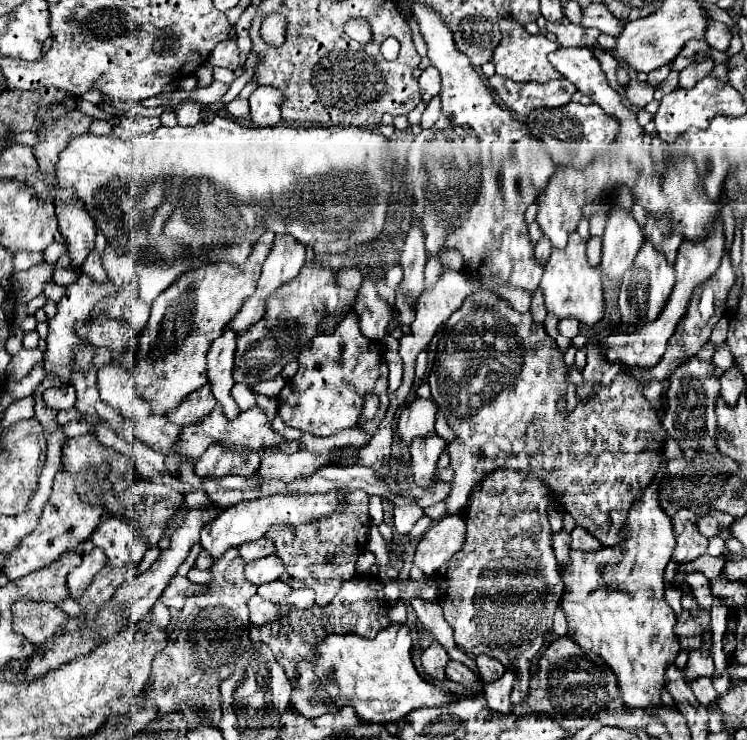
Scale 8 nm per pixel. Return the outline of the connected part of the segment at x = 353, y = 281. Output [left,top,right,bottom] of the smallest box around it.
[337,269,363,291]

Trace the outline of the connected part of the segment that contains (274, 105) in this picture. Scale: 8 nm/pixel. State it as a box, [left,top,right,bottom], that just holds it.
[249,87,281,127]

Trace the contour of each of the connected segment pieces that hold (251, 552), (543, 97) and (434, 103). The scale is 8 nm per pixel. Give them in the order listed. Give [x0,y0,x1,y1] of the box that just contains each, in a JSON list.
[[239,537,275,561],[489,75,577,117],[421,95,441,129]]

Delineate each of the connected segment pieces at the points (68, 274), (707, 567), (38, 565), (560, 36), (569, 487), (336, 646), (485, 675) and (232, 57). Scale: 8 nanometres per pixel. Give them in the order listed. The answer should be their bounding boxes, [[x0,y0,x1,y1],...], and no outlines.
[[53,267,77,285],[677,555,727,597],[3,471,103,581],[547,25,599,47],[429,291,667,547],[291,623,455,723],[475,655,505,683],[207,39,239,69]]

